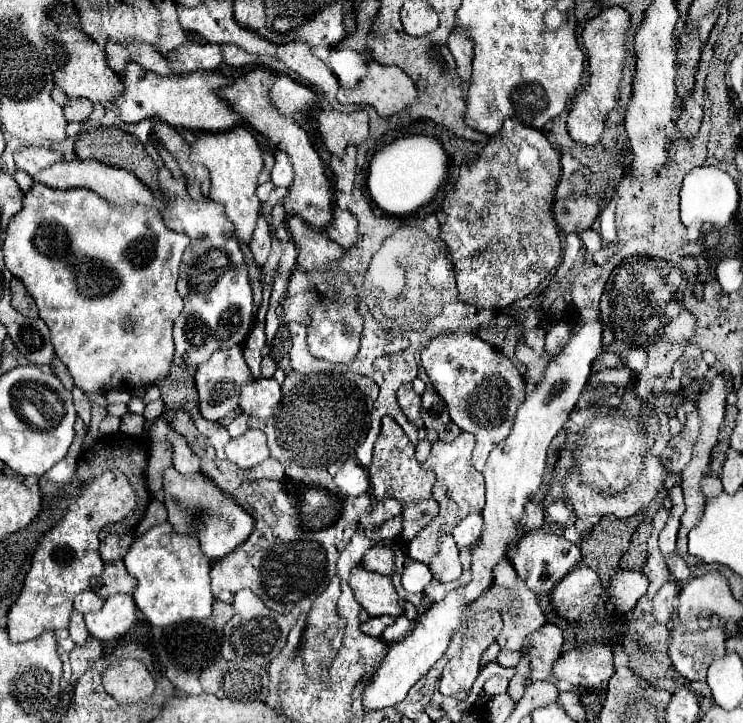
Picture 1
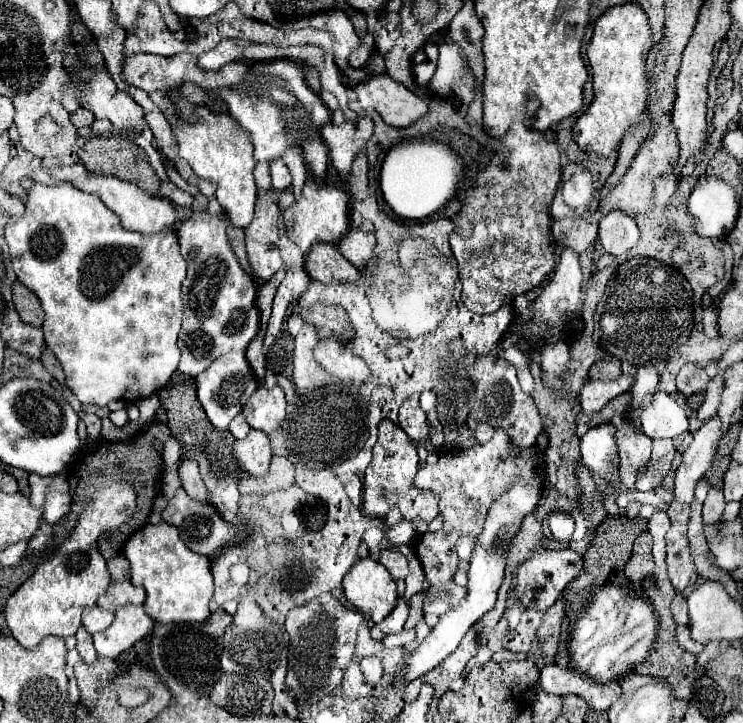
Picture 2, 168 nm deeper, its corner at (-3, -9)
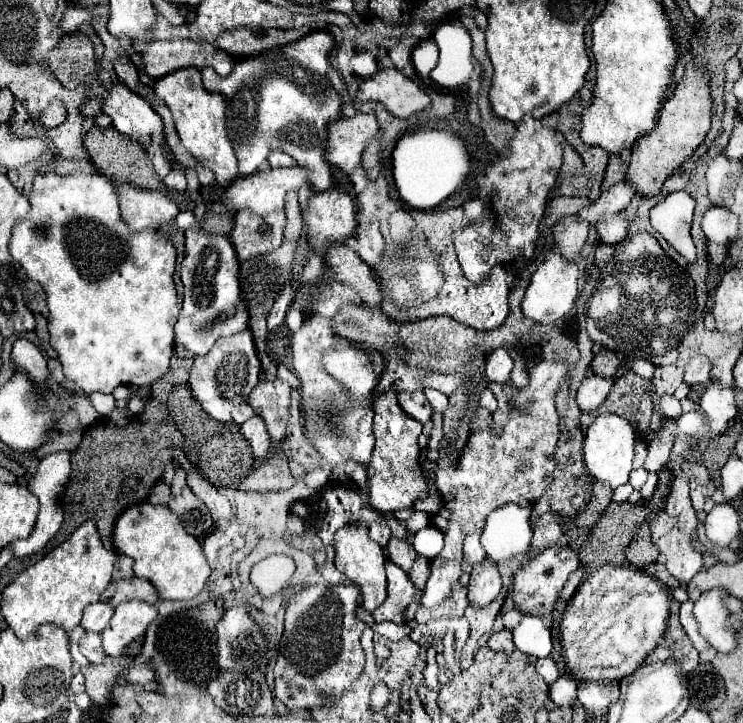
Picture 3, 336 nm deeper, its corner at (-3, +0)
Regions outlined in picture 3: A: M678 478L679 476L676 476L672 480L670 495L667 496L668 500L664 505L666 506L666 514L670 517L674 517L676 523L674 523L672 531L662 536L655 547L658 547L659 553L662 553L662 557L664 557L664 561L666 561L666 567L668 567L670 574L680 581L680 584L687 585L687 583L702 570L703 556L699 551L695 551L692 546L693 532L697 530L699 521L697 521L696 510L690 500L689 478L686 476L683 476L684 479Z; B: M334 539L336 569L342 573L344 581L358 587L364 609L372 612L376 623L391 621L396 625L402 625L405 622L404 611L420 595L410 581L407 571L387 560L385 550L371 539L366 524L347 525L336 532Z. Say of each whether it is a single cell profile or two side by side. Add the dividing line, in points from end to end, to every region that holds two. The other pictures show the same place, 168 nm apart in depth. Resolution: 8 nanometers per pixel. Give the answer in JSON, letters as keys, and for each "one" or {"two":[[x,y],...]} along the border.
{"A":"one","B":{"two":[[387,560],[384,565],[386,577],[385,599],[372,612]]}}

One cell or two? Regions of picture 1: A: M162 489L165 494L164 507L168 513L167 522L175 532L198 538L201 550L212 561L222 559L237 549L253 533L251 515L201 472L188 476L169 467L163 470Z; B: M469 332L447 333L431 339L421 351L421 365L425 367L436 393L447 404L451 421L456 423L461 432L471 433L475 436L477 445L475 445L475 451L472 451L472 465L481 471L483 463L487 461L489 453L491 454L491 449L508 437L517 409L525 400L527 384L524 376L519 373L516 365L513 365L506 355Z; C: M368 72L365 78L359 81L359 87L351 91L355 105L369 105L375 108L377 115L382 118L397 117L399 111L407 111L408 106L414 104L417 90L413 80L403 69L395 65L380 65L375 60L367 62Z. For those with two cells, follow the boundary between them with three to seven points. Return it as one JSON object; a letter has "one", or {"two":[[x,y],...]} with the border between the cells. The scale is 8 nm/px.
{"A":"one","B":"one","C":"one"}

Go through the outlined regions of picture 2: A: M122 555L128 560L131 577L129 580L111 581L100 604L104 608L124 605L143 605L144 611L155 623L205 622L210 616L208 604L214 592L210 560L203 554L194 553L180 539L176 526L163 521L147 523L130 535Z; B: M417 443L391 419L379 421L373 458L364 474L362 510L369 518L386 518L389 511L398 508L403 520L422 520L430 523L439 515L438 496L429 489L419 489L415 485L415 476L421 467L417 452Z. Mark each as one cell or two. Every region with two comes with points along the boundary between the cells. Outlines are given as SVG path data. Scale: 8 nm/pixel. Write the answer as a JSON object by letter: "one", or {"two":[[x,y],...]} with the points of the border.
{"A":{"two":[[128,581],[140,586],[145,591],[143,604]]},"B":"one"}

